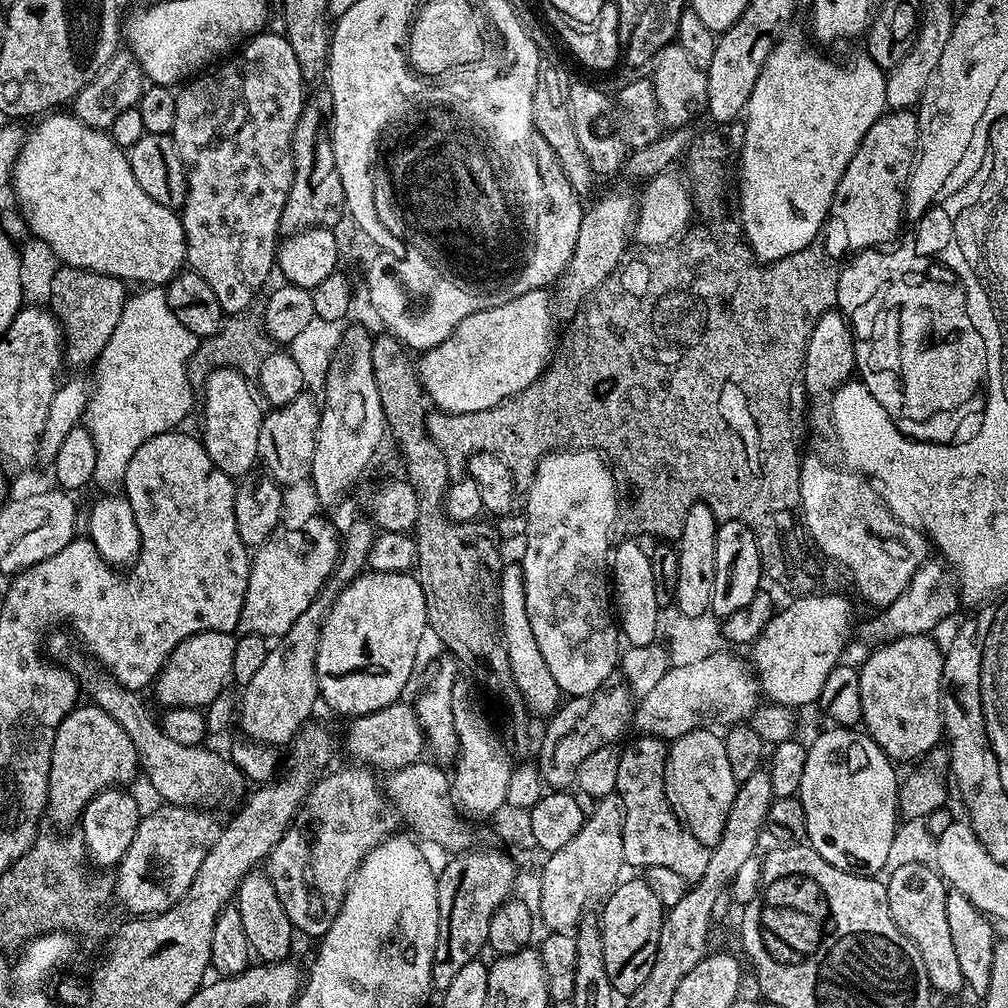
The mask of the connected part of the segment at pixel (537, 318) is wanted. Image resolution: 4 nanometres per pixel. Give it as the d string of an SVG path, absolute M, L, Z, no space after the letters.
M535 288L511 298L513 300L504 300L493 308L481 306L474 314L462 318L462 322L458 322L456 329L445 340L421 355L424 357L418 360L420 384L424 387L425 397L439 411L466 414L498 406L526 390L526 386L533 384L548 367L558 344L556 320L552 317L553 297L545 289Z

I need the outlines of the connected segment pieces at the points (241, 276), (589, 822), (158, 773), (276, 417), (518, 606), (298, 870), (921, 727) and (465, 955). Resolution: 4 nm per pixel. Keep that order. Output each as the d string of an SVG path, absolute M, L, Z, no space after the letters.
M261 31L251 37L241 47L245 48L233 60L225 59L223 61L225 64L217 72L208 72L212 70L201 71L199 75L189 79L176 92L176 113L174 114L174 126L170 135L174 146L178 150L178 158L182 158L182 166L186 174L186 186L188 187L188 193L184 199L184 207L179 213L180 221L184 227L186 264L191 271L196 272L202 278L206 278L206 283L210 286L210 290L214 290L214 298L218 298L218 306L222 306L225 314L239 314L249 311L251 304L248 303L251 302L256 288L262 287L267 282L268 275L274 272L278 241L282 236L279 230L279 219L282 215L282 208L287 202L287 195L290 194L290 190L296 180L294 178L292 139L294 138L294 130L298 126L298 118L304 109L306 81L298 66L298 57L294 55L294 46L290 46L288 37L279 31L276 31L277 33L268 31Z
M617 791L608 793L597 799L594 806L596 809L587 813L585 822L578 830L578 834L574 834L574 838L570 838L570 842L566 842L566 846L562 846L562 850L551 853L545 859L548 861L545 862L544 873L540 876L540 912L538 908L538 916L539 919L540 916L544 919L545 929L548 932L568 932L575 929L576 925L580 923L580 919L591 909L588 907L595 900L597 902L603 901L621 879L620 871L625 871L626 865L624 863L624 851L622 850L624 807L620 793Z
M91 666L79 675L79 683L88 691L88 696L95 707L101 708L134 742L139 767L148 775L152 788L161 796L168 806L212 806L220 804L231 796L243 797L246 792L246 781L243 774L236 769L231 759L212 753L205 746L182 746L166 738L157 717L152 717L150 709L144 705L144 696L123 688L121 684L105 674L99 667Z
M309 394L294 398L280 408L272 408L267 413L258 430L258 460L263 471L271 476L277 484L287 486L309 479L314 462L314 446L318 438L321 405Z
M521 561L507 562L501 567L498 584L498 626L504 648L507 650L511 673L520 690L530 714L536 718L548 718L562 703L562 693L549 667L542 658L537 639L530 627L526 611L526 590L524 566Z
M290 825L286 834L282 834L282 842L278 842L278 846L274 846L274 850L268 855L266 871L290 918L293 929L305 937L316 938L316 930L310 930L310 926L324 926L322 930L318 930L319 938L326 934L326 930L330 930L334 918L332 914L326 912L328 908L324 904L324 896L316 884L314 860L316 860L318 832L316 832L316 826L312 826L312 828L314 828L314 832L306 832L304 826L294 830L294 825Z
M931 635L927 636L903 636L897 640L891 640L889 644L882 644L871 649L872 652L864 660L864 665L859 665L858 671L860 673L860 689L862 690L862 728L869 738L878 745L884 753L887 754L888 759L893 762L899 760L916 760L919 758L927 757L927 754L933 747L939 745L942 740L943 714L941 712L941 690L940 683L942 682L943 674L943 660L944 653L941 645L936 645L932 641Z
M480 848L462 852L451 857L452 860L444 869L439 869L436 878L438 890L438 942L434 950L434 966L432 967L432 987L443 990L450 986L454 974L466 966L466 962L477 959L480 951L485 951L490 930L490 918L502 906L504 901L513 895L512 883L516 880L516 864L504 852L495 852L492 848Z

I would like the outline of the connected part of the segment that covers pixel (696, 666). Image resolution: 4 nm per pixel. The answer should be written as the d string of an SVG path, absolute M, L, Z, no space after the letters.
M723 650L709 658L687 666L672 666L662 676L654 689L639 699L633 711L633 729L639 735L654 736L671 742L698 728L711 726L731 726L749 719L760 704L759 681L751 665Z

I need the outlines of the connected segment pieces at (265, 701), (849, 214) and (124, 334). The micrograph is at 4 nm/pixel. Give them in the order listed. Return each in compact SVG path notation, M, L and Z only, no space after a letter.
M367 519L364 520L354 521L349 526L348 533L343 533L339 563L327 584L317 594L316 600L310 602L310 606L299 615L290 630L269 647L266 662L262 662L258 674L254 674L254 678L243 685L244 697L240 696L238 700L238 726L240 722L240 728L244 731L241 733L247 739L256 740L259 744L287 745L296 737L301 727L309 723L311 716L308 715L311 714L312 707L318 704L316 659L324 620L336 601L337 592L365 571L371 553L374 528Z
M888 110L883 116L866 130L866 138L858 146L854 158L850 158L850 166L846 166L846 174L838 182L838 190L832 199L831 215L846 226L851 240L855 241L856 250L870 249L873 240L885 240L895 232L900 210L900 195L909 191L908 180L912 176L914 161L918 155L920 143L920 124L916 120L916 112L912 110Z
M144 286L136 291L140 292L133 291L124 301L122 318L118 318L118 326L114 326L114 334L110 334L110 342L106 342L106 350L102 350L96 360L96 381L91 381L82 421L90 438L94 438L96 461L92 479L95 487L104 488L100 490L119 489L116 487L125 483L134 450L158 434L179 429L192 408L194 389L188 381L188 360L194 354L198 338L174 318L174 310L170 310L168 294L163 287Z

